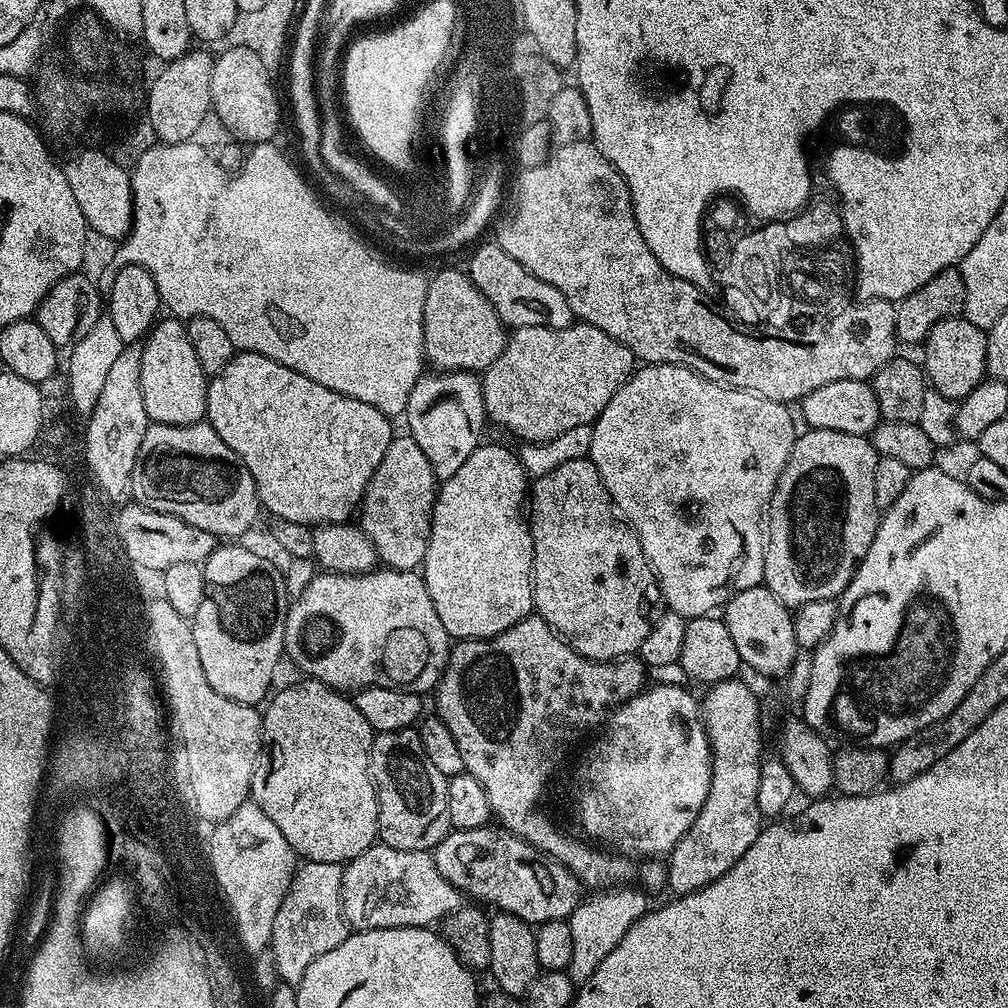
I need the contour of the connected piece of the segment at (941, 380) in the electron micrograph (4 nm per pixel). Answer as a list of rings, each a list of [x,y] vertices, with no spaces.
[[[963,315],[951,316],[934,326],[922,345],[925,377],[938,394],[961,402],[975,387],[986,379],[986,342],[988,333],[964,319]]]

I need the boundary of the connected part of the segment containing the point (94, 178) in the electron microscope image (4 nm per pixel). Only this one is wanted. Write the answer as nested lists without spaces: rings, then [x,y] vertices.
[[[95,150],[87,151],[78,153],[73,160],[63,161],[66,182],[70,182],[70,190],[89,229],[119,242],[132,229],[132,178],[129,169],[123,168],[120,160],[105,158]]]

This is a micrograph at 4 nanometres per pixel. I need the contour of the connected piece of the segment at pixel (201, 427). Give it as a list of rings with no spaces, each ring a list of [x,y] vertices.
[[[207,422],[170,426],[149,423],[130,481],[131,499],[165,512],[218,538],[240,538],[252,528],[262,505],[246,466]]]

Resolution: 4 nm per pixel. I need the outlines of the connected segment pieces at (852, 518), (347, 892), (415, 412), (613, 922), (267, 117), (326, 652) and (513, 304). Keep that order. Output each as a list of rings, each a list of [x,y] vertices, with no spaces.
[[[808,428],[797,435],[790,458],[782,470],[772,495],[772,501],[766,509],[766,547],[764,549],[764,584],[786,605],[799,606],[806,602],[819,600],[836,600],[846,590],[850,578],[856,573],[860,559],[870,550],[870,542],[874,542],[874,534],[880,525],[882,510],[874,502],[874,466],[878,457],[871,439],[866,436],[842,434],[838,430],[822,430]]]
[[[375,843],[358,858],[343,865],[341,880],[341,910],[349,929],[365,932],[379,928],[426,928],[443,921],[462,907],[462,894],[442,874],[438,874],[436,857],[431,851],[394,850],[394,846]]]
[[[425,371],[418,378],[418,382],[414,382],[414,390],[410,390],[410,402],[406,406],[404,416],[406,421],[408,420],[407,435],[412,436],[414,442],[418,442],[418,446],[422,446],[422,454],[426,454],[426,459],[429,460],[437,481],[449,480],[485,439],[486,417],[481,377],[475,372]]]
[[[614,886],[593,893],[581,901],[568,921],[573,935],[574,953],[567,968],[567,974],[573,984],[579,986],[588,980],[606,955],[617,946],[626,934],[626,930],[648,911],[647,895],[634,886]]]
[[[246,46],[225,49],[212,61],[211,111],[233,141],[244,146],[269,143],[278,130],[278,98],[273,73],[262,66],[262,58],[258,58],[254,50],[246,50]]]
[[[387,566],[377,567],[371,572],[361,572],[358,576],[347,576],[341,572],[329,572],[327,570],[319,573],[300,592],[300,597],[293,599],[288,605],[286,614],[286,626],[284,627],[284,656],[292,659],[292,664],[296,668],[301,668],[305,677],[317,680],[323,684],[329,684],[331,688],[337,690],[359,690],[361,688],[398,688],[402,692],[414,692],[417,694],[431,693],[440,682],[440,676],[444,672],[444,667],[448,664],[448,654],[450,651],[450,637],[446,626],[438,618],[438,610],[434,610],[434,602],[430,602],[430,594],[424,585],[423,575],[419,571],[413,570],[403,572],[397,568]]]
[[[495,242],[484,244],[472,256],[466,265],[468,277],[486,294],[486,298],[500,316],[500,320],[509,329],[525,328],[526,326],[546,326],[547,328],[568,328],[574,323],[570,310],[570,302],[562,298],[562,290],[554,290],[550,282],[542,282],[522,262],[514,262],[506,250],[502,250]]]

